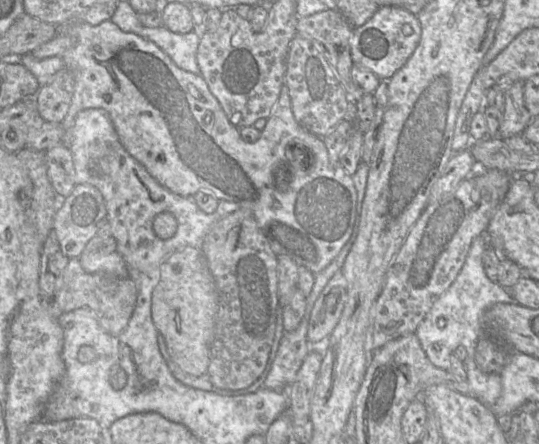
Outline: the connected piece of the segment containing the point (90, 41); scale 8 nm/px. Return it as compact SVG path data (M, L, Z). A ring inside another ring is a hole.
M111 20L98 25L65 24L57 26L57 33L76 39L75 45L61 57L75 81L68 114L61 122L65 130L72 127L82 110L101 109L109 116L122 146L163 187L183 197L197 192L211 194L219 201L234 202L240 209L250 209L277 257L288 256L314 275L337 257L352 234L357 191L352 176L340 163L330 161L323 138L296 121L285 85L259 139L250 143L244 141L239 128L229 122L204 78L180 69L155 43L134 33L123 32ZM303 149L314 159L314 166L300 161Z

